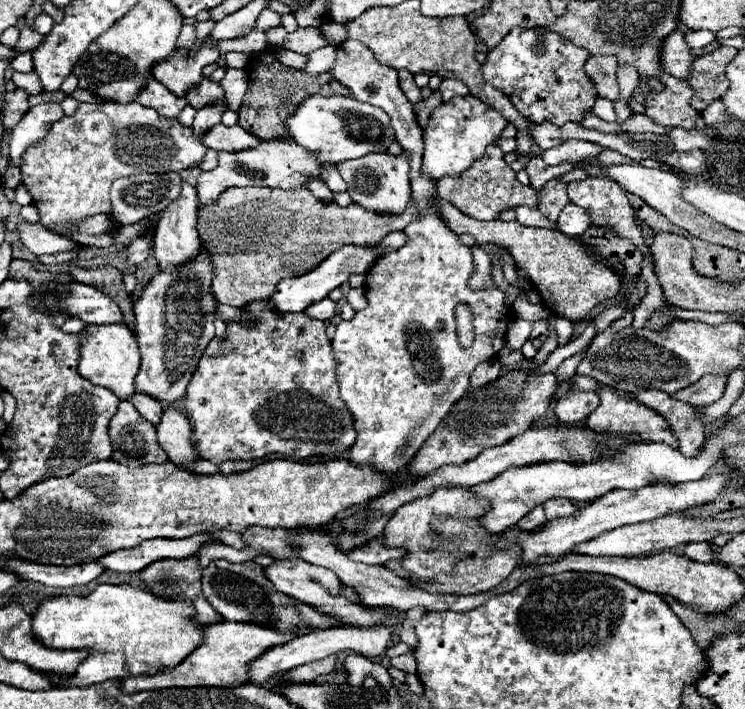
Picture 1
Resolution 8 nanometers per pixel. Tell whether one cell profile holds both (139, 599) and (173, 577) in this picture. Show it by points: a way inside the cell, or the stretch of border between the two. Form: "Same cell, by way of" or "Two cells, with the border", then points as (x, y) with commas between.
Two cells, with the border (142, 589), (166, 601), (189, 603), (192, 605), (193, 610), (195, 610), (192, 621), (203, 626)

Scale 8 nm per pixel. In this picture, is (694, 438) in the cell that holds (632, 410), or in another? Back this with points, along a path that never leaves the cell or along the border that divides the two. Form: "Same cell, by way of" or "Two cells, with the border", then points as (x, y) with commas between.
Two cells, with the border (635, 397), (646, 407), (657, 411), (666, 420), (672, 433), (676, 436), (676, 447)

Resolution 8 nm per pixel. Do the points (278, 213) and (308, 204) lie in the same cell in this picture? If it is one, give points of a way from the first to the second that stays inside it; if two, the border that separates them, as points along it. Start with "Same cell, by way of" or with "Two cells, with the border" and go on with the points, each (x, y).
Same cell, by way of (297, 217)

